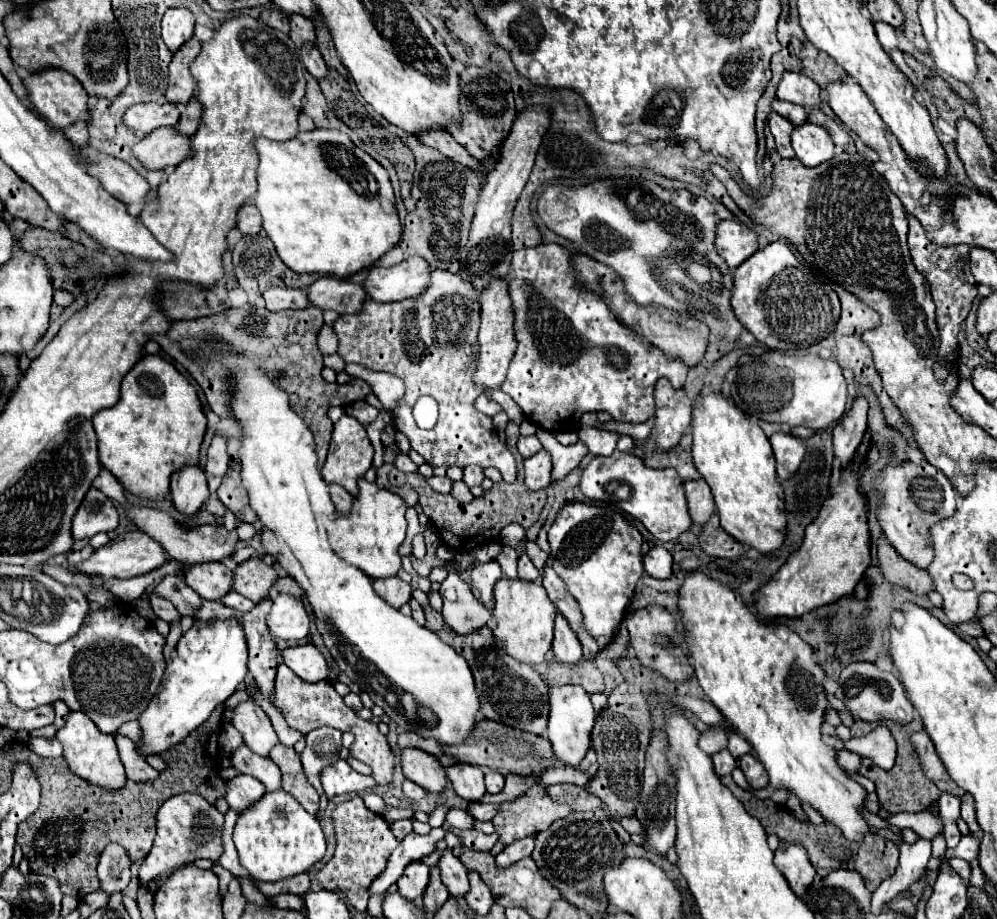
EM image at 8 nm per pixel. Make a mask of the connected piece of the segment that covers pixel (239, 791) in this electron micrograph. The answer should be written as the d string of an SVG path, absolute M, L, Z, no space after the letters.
M236 775L234 779L226 781L226 801L238 813L242 813L254 801L258 801L264 793L264 785L252 775Z

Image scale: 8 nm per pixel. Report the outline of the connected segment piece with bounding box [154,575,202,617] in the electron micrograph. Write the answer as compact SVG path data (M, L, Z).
M178 575L164 577L164 581L158 587L154 587L154 593L158 593L164 599L168 599L178 609L178 613L182 617L184 615L194 617L196 609L200 609L200 603L202 603L202 597L198 597L198 603L196 603L196 591L192 591L184 583L184 579L178 577Z

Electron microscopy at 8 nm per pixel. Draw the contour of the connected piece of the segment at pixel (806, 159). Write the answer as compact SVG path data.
M804 123L794 129L792 147L796 157L808 167L816 167L834 157L834 141L830 133L814 123Z

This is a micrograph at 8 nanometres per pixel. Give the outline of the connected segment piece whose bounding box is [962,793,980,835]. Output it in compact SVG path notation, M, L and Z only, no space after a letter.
M966 793L962 797L962 819L968 823L972 835L976 835L980 831L978 821L976 821L976 809L974 809L974 799L970 797L970 793Z

